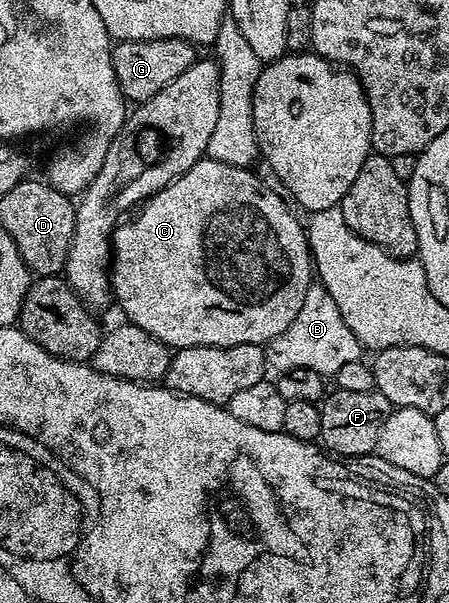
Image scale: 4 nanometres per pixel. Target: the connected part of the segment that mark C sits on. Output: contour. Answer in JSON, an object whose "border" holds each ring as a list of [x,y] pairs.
{"border":[[[199,160],[195,167],[188,169],[182,177],[175,178],[167,187],[154,193],[140,206],[139,212],[141,214],[134,221],[126,220],[118,224],[113,230],[111,242],[111,293],[115,301],[117,297],[118,303],[121,304],[121,309],[125,312],[124,320],[128,324],[143,327],[143,331],[155,335],[155,339],[159,339],[173,351],[200,345],[231,347],[243,343],[265,347],[269,341],[277,335],[282,335],[283,331],[291,326],[291,321],[299,313],[303,299],[306,298],[309,286],[315,281],[315,266],[309,251],[307,229],[302,222],[301,225],[297,222],[298,214],[289,210],[287,203],[283,203],[283,199],[279,199],[279,195],[275,195],[271,187],[264,185],[252,168],[240,169],[218,161]]]}

